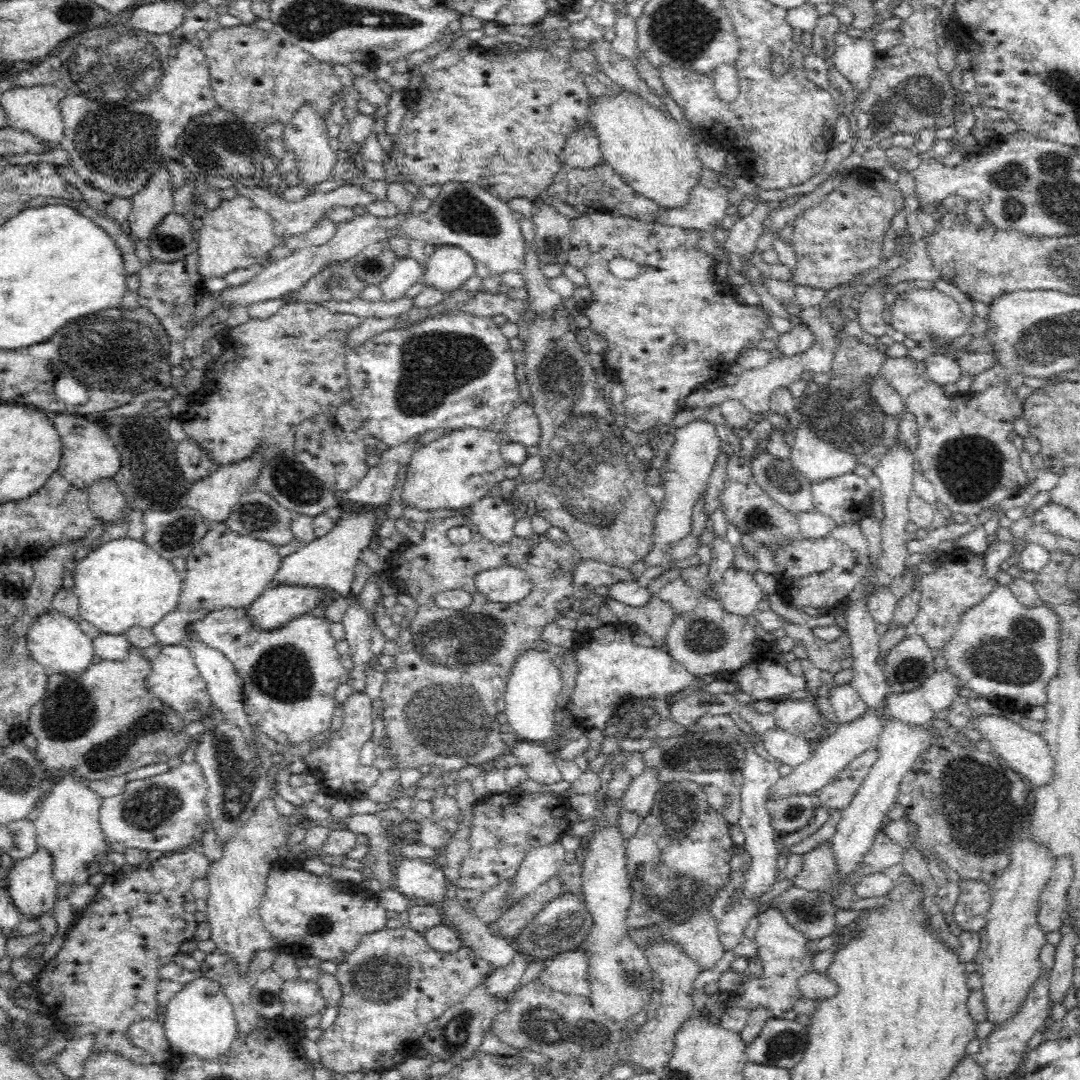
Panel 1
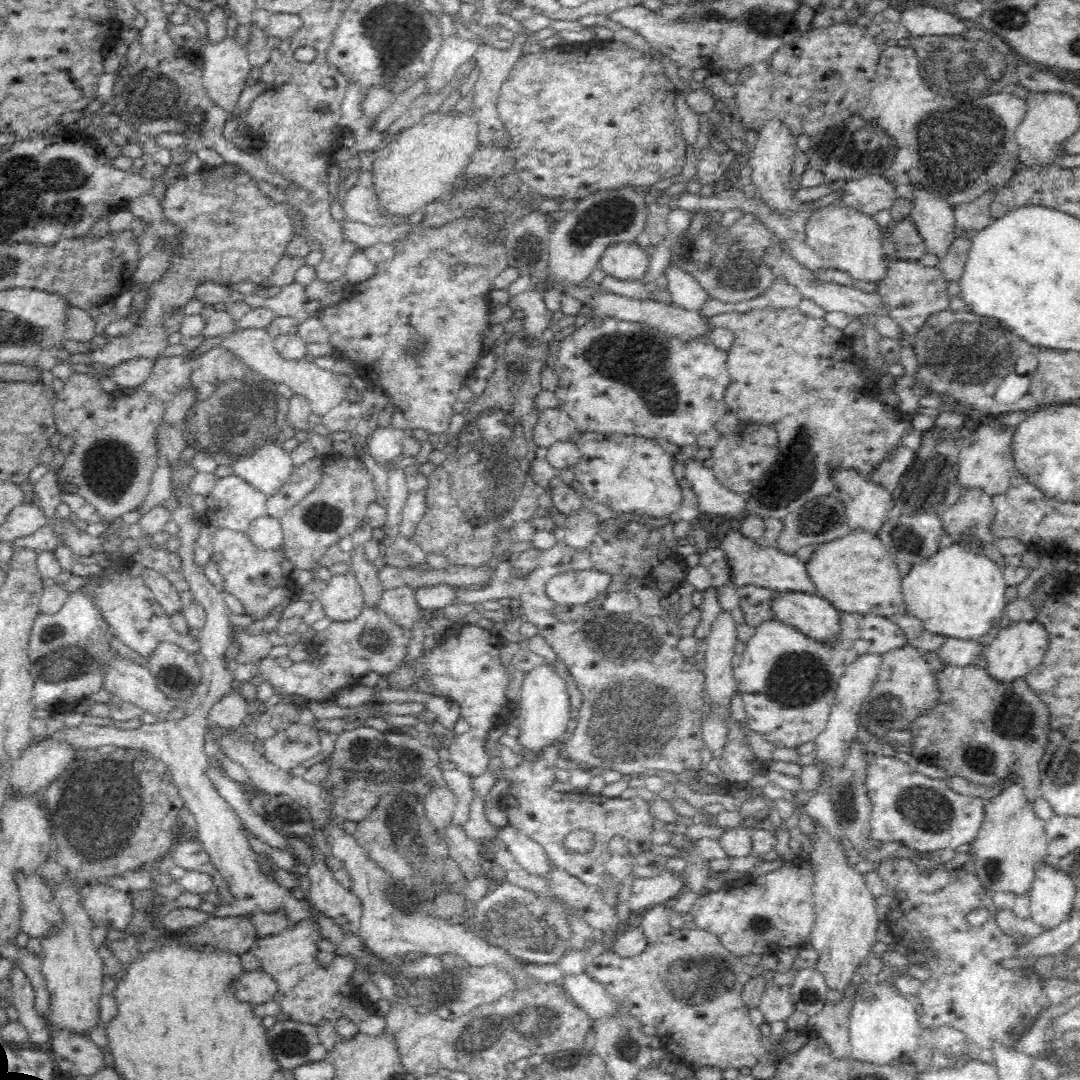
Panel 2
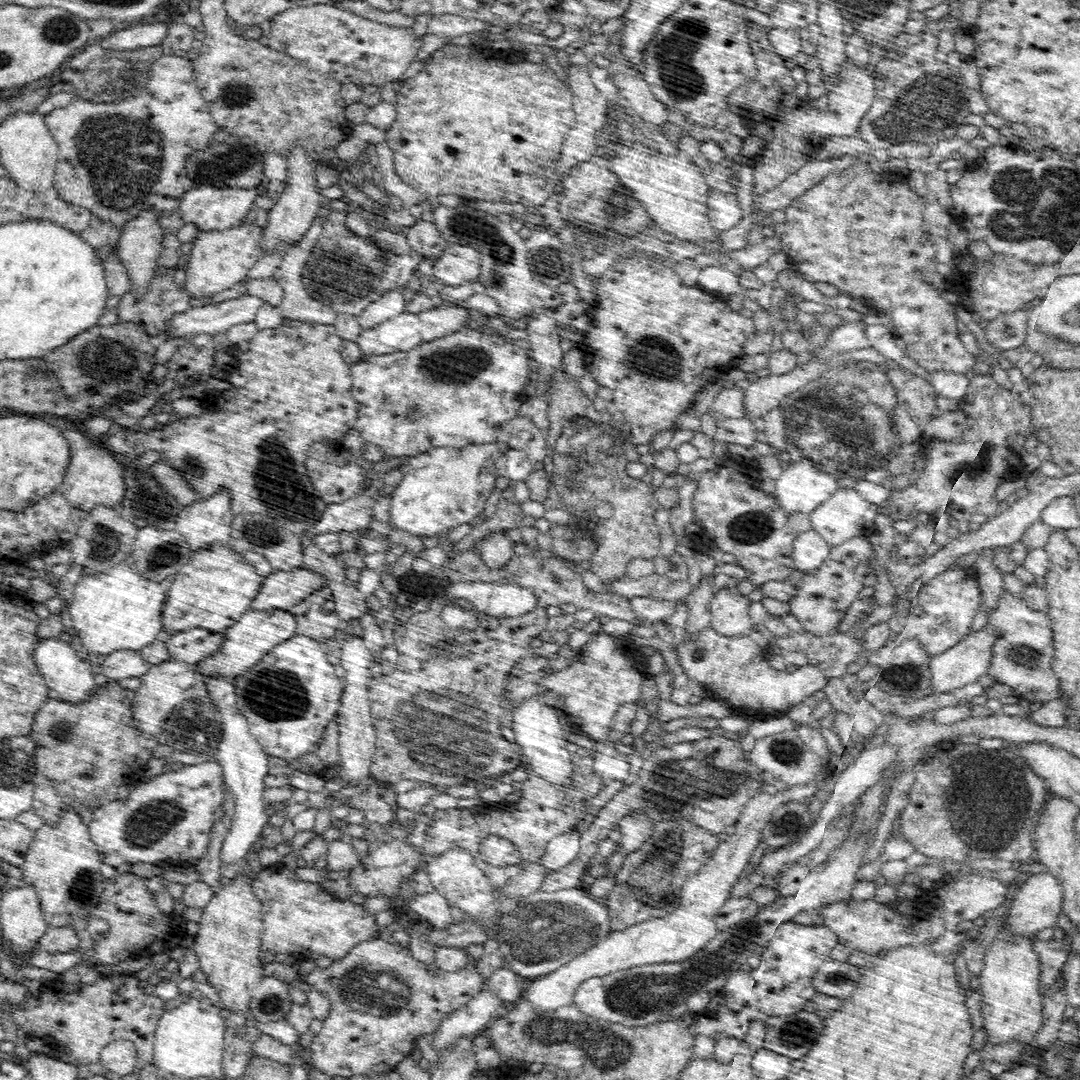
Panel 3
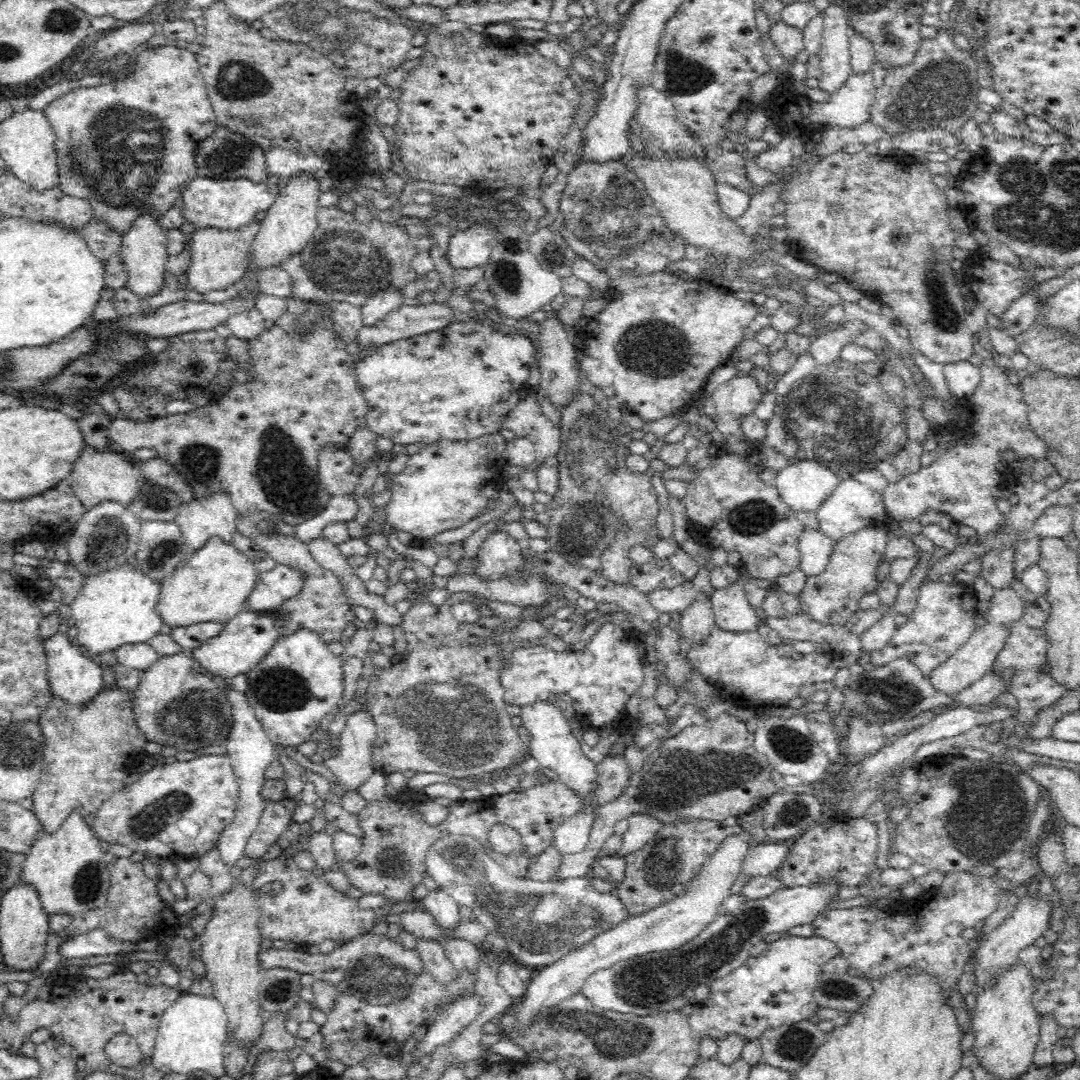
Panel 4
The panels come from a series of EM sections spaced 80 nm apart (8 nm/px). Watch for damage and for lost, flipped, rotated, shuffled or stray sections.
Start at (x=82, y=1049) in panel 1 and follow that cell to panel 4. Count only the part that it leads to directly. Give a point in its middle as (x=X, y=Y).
(x=58, y=1076)

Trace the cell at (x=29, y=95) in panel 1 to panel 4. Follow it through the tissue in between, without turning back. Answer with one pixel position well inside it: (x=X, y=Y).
(x=26, y=141)

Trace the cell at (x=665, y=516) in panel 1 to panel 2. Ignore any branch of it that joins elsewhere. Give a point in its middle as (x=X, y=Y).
(x=384, y=445)

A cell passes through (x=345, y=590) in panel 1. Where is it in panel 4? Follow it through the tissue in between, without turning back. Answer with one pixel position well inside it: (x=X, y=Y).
(x=276, y=587)

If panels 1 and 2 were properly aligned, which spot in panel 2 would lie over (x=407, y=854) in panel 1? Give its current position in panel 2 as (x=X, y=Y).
(x=672, y=854)

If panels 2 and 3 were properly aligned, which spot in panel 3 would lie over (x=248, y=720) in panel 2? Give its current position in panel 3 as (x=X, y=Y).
(x=827, y=730)

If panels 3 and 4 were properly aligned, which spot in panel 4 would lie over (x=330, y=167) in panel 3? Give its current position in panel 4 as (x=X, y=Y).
(x=334, y=157)

